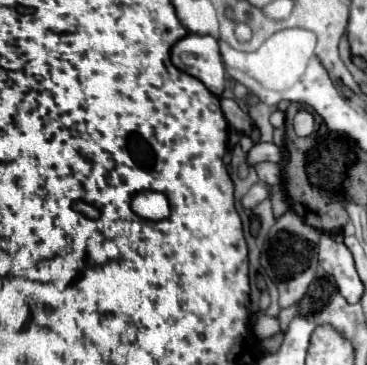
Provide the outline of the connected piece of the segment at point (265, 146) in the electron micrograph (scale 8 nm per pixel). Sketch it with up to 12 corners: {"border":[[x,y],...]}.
{"border":[[257,143],[245,159],[251,167],[261,161],[281,161],[275,143]]}

